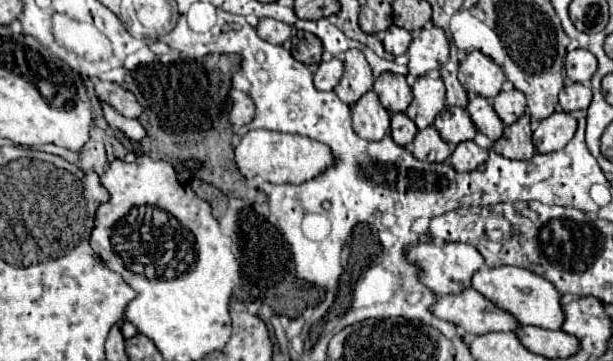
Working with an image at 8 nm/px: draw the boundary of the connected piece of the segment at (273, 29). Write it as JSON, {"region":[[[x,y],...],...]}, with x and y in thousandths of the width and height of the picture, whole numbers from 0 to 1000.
{"region":[[[427,53],[418,75],[424,108],[444,119],[444,125],[460,125],[476,102],[476,75],[454,58],[454,53]]]}

